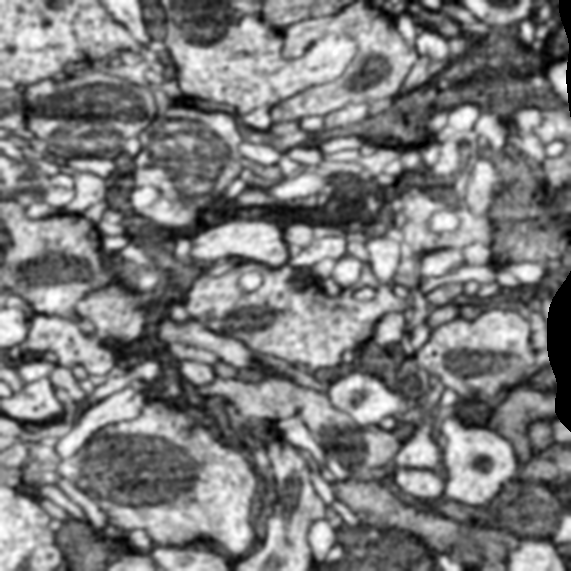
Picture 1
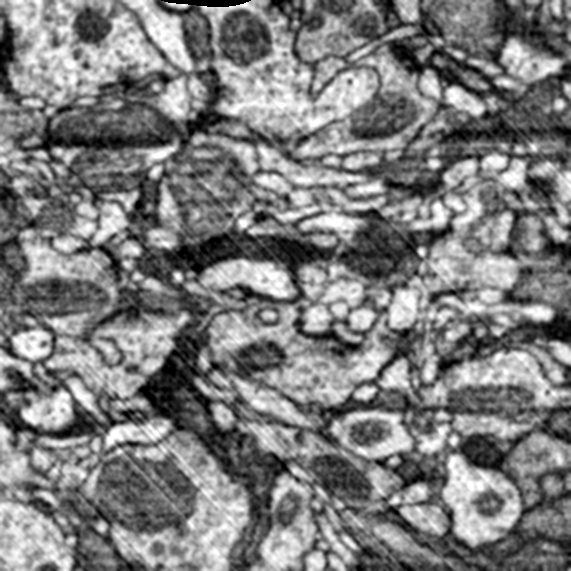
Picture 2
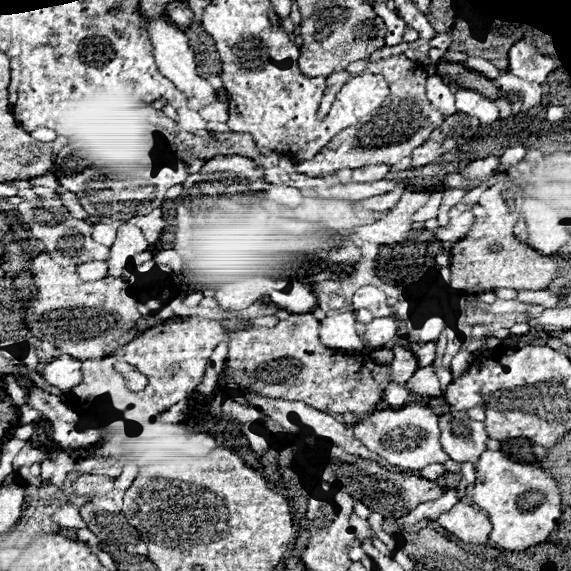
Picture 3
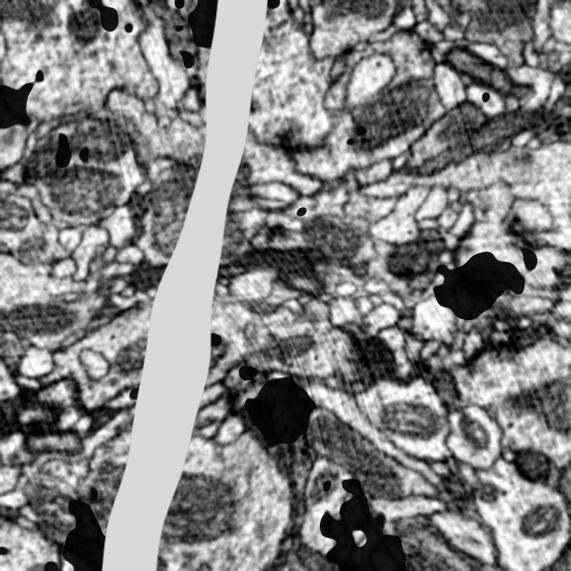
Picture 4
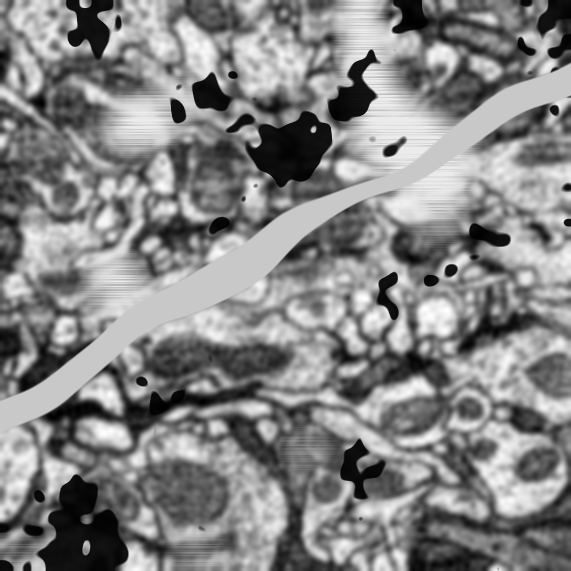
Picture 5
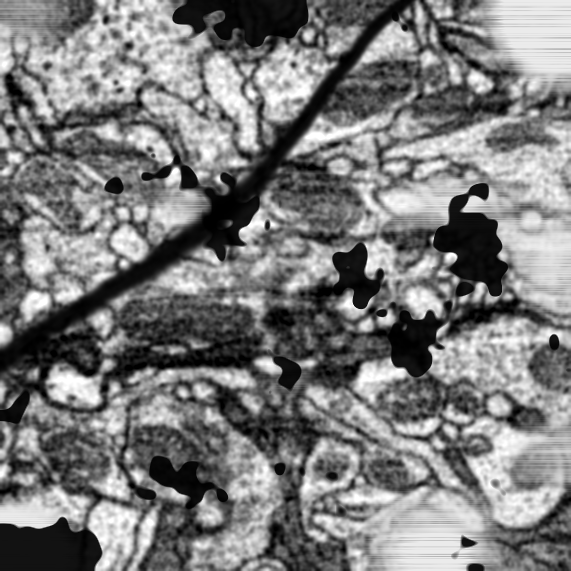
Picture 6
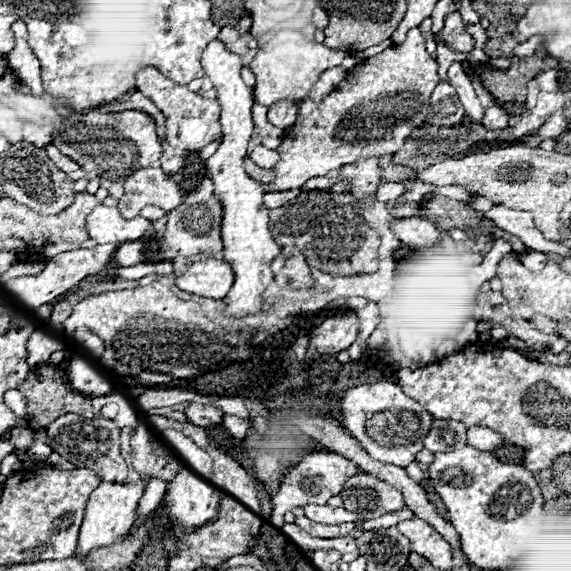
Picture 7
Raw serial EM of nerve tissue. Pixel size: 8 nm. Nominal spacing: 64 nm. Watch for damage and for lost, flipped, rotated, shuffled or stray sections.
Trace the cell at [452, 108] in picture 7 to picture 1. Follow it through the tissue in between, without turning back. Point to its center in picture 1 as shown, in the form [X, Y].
[406, 25]

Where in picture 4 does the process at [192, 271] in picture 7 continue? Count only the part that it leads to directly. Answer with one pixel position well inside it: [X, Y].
[250, 288]

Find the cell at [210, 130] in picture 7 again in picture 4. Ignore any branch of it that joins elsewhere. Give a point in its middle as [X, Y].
[198, 149]

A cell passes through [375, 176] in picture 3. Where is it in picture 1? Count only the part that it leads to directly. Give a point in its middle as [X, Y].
[347, 116]

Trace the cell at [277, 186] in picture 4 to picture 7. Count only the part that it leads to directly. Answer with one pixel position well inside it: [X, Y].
[267, 158]

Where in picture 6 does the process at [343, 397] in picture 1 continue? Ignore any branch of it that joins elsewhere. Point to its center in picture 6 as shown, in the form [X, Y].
[398, 388]

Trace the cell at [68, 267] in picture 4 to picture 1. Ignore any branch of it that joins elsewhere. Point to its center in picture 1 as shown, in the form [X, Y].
[37, 211]

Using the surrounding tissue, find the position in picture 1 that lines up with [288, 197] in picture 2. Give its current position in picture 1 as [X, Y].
[271, 166]

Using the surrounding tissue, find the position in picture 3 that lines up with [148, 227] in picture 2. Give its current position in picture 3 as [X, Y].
[167, 249]

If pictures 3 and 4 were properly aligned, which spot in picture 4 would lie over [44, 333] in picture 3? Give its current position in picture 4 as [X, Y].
[13, 328]

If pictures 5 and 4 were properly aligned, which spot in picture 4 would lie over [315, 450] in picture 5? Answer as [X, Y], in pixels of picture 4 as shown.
[321, 437]

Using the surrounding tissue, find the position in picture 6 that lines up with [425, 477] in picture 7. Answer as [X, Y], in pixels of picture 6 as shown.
[450, 449]

